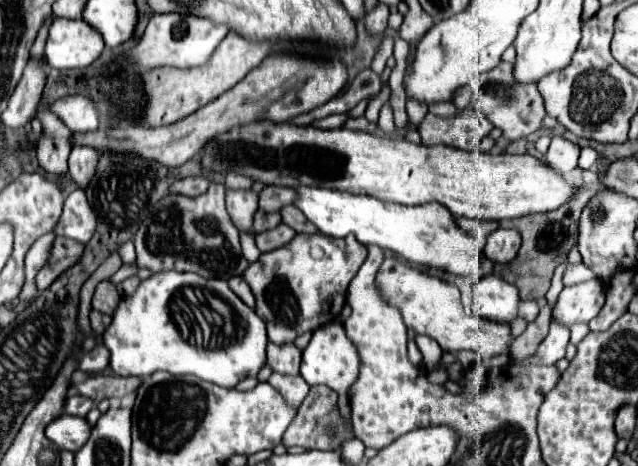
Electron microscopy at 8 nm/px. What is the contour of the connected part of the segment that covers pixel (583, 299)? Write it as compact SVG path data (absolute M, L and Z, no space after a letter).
M588 280L568 286L560 292L554 308L554 320L572 326L576 322L588 324L604 306L606 286L600 280Z

